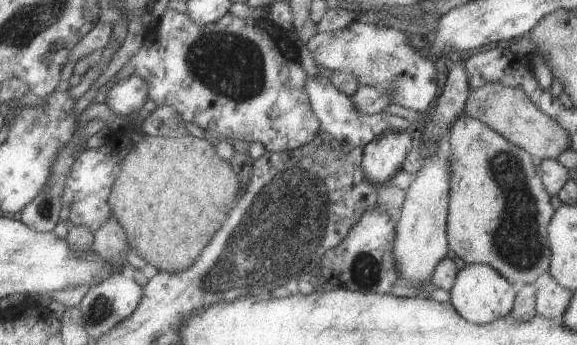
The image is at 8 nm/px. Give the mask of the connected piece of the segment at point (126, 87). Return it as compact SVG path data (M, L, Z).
M133 74L130 78L112 85L105 103L113 113L131 119L131 116L140 112L149 100L151 100L151 92L147 80L143 76Z

